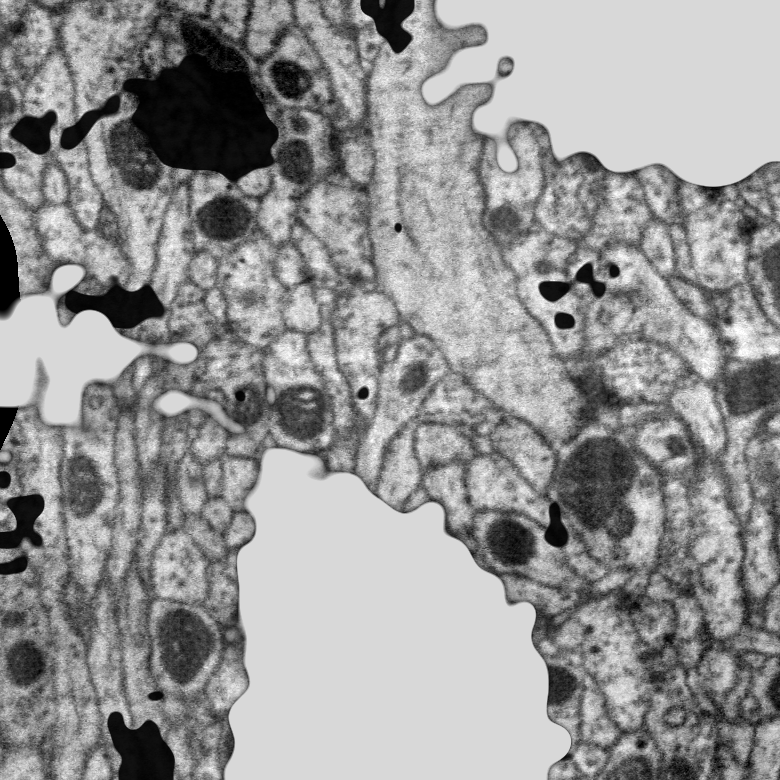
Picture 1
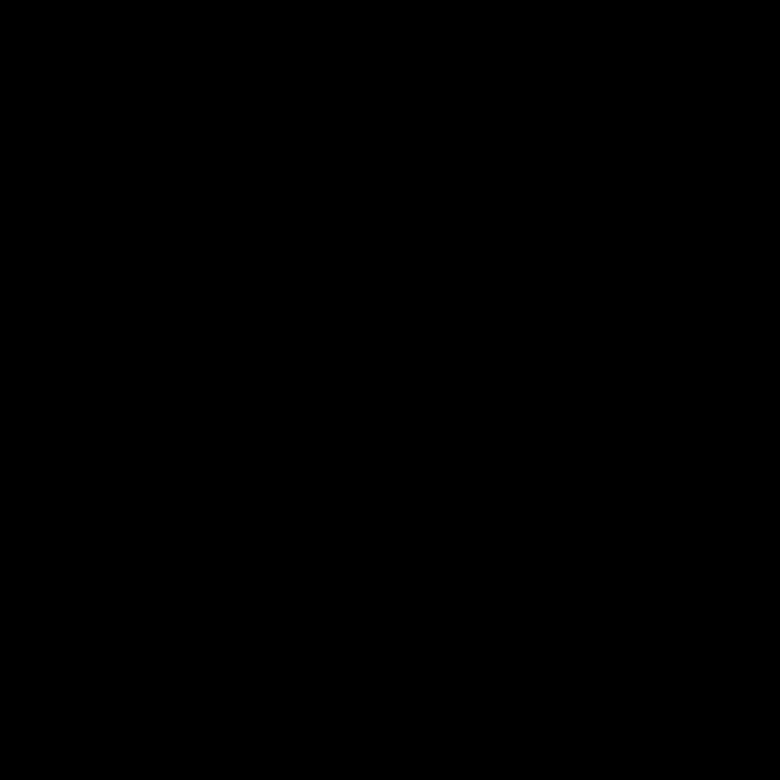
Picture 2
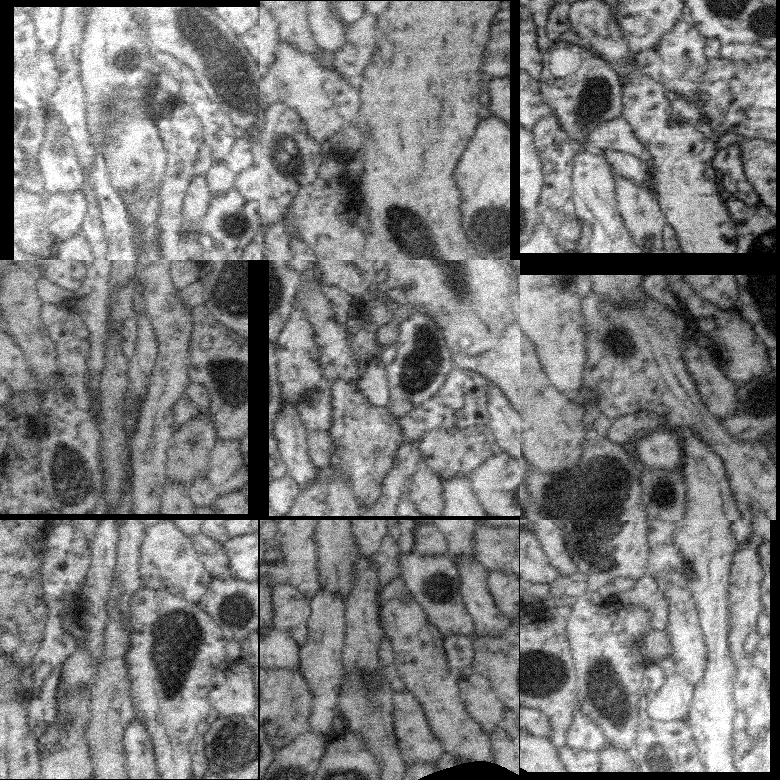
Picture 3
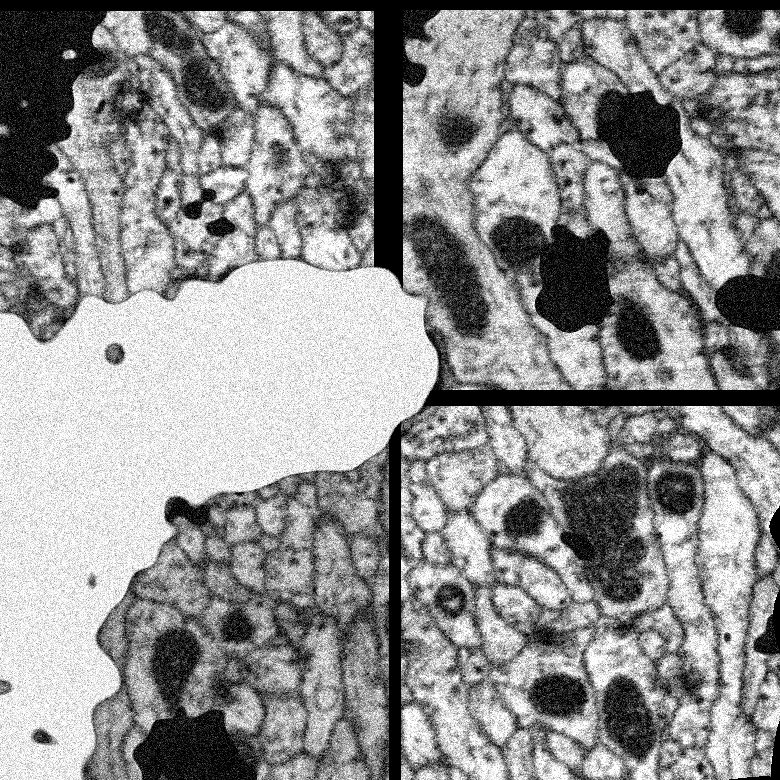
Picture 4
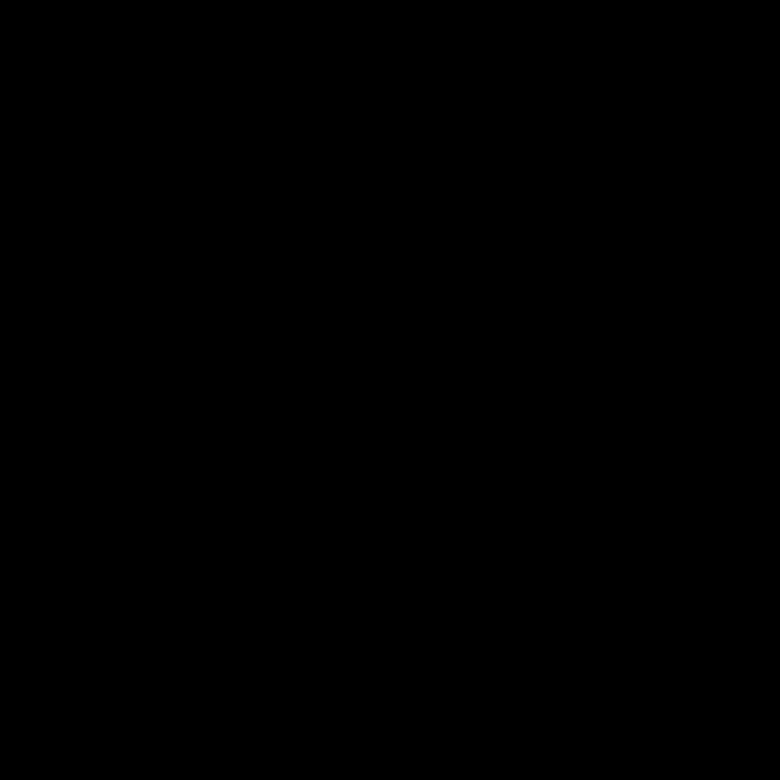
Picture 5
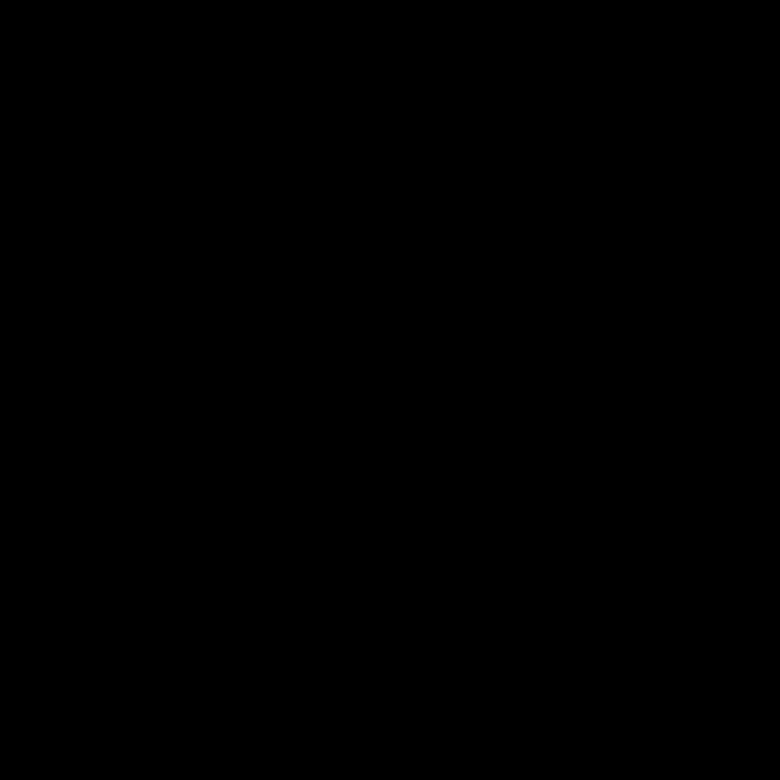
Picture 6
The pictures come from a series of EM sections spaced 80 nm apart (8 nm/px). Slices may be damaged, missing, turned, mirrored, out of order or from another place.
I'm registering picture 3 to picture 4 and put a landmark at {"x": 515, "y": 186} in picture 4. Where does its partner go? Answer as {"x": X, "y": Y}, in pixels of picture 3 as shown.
{"x": 491, "y": 177}

